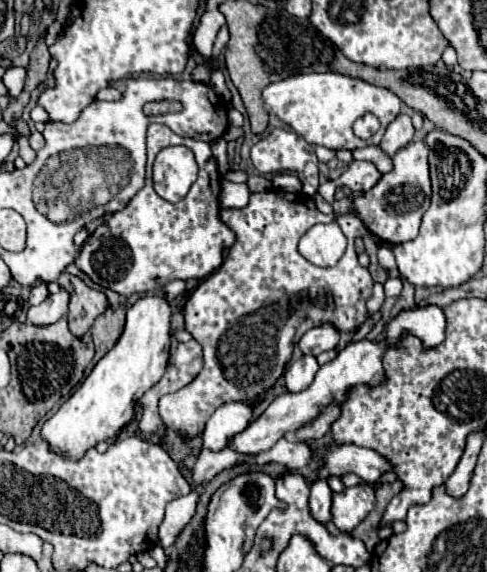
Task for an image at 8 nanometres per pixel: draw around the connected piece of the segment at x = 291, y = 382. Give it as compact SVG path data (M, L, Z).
M302 356L296 362L292 362L290 368L284 374L288 390L290 392L302 392L302 390L306 390L312 384L318 368L320 366L318 366L318 362L316 362L314 356Z

